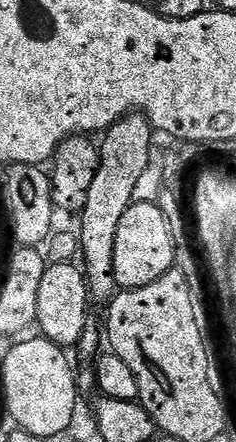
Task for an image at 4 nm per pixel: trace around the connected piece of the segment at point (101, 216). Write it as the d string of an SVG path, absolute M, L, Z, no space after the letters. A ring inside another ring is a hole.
M133 113L124 115L113 127L103 132L101 139L104 140L99 140L98 143L100 148L98 173L94 177L94 185L90 185L90 197L86 197L84 210L79 212L81 219L79 254L82 256L82 260L84 259L82 270L84 278L88 281L88 294L95 302L97 299L101 305L111 303L118 290L116 274L114 273L114 240L118 238L118 224L122 222L122 216L126 213L126 209L130 209L136 202L134 189L138 185L139 178L142 177L143 170L148 168L149 163L153 162L152 135L154 136L154 128L150 120L145 115Z

